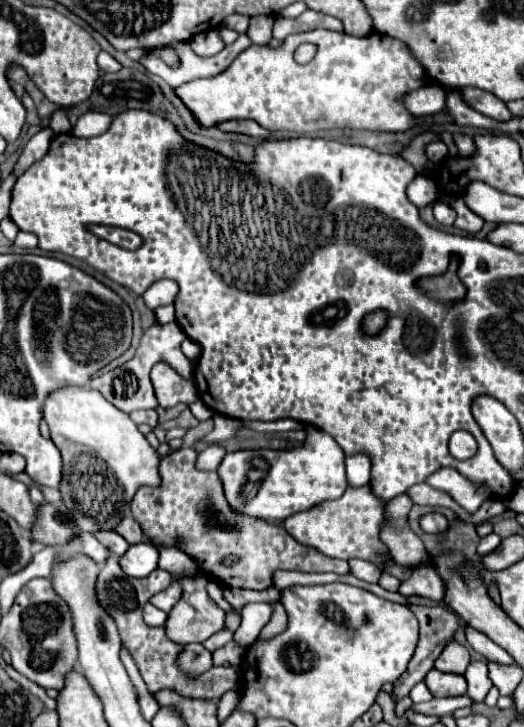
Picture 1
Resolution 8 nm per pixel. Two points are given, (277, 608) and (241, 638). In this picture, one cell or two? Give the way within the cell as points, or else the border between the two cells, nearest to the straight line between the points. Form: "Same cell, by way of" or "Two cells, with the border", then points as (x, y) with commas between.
Two cells, with the border (259, 636), (260, 632), (262, 631), (262, 628), (264, 628), (264, 626), (268, 624), (272, 615), (272, 607), (269, 605), (269, 603)

